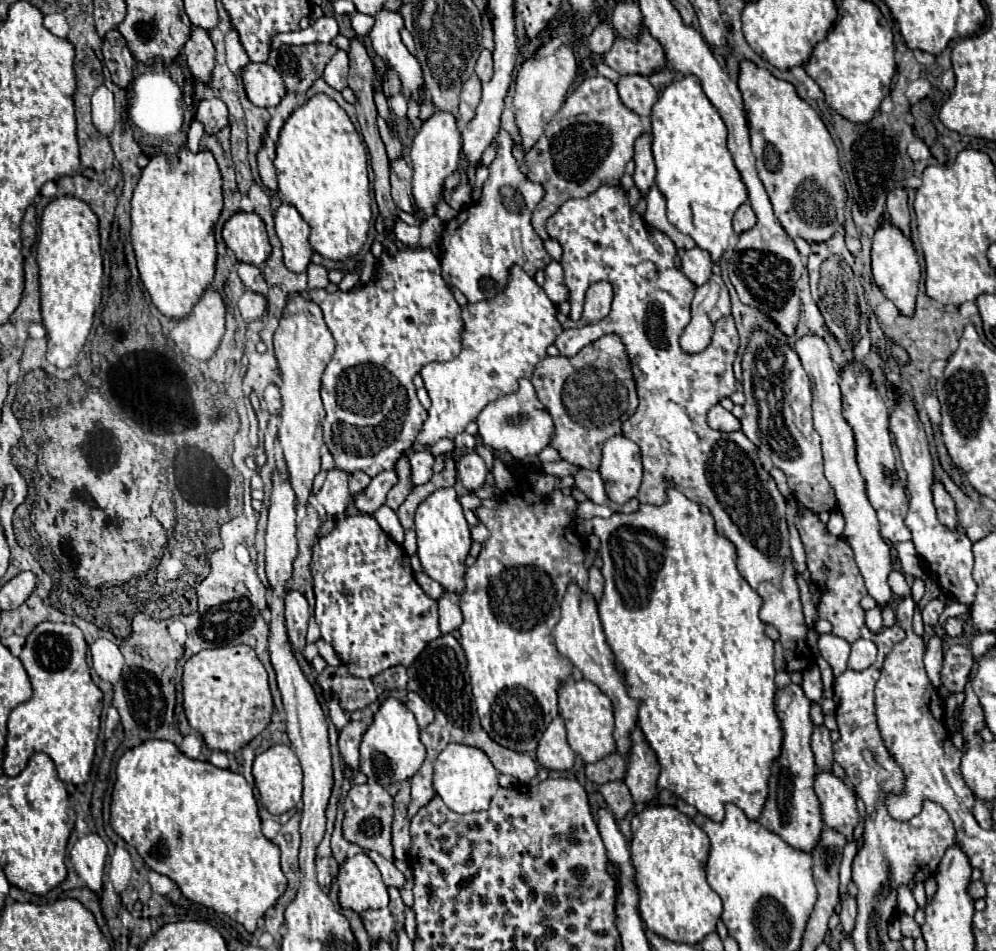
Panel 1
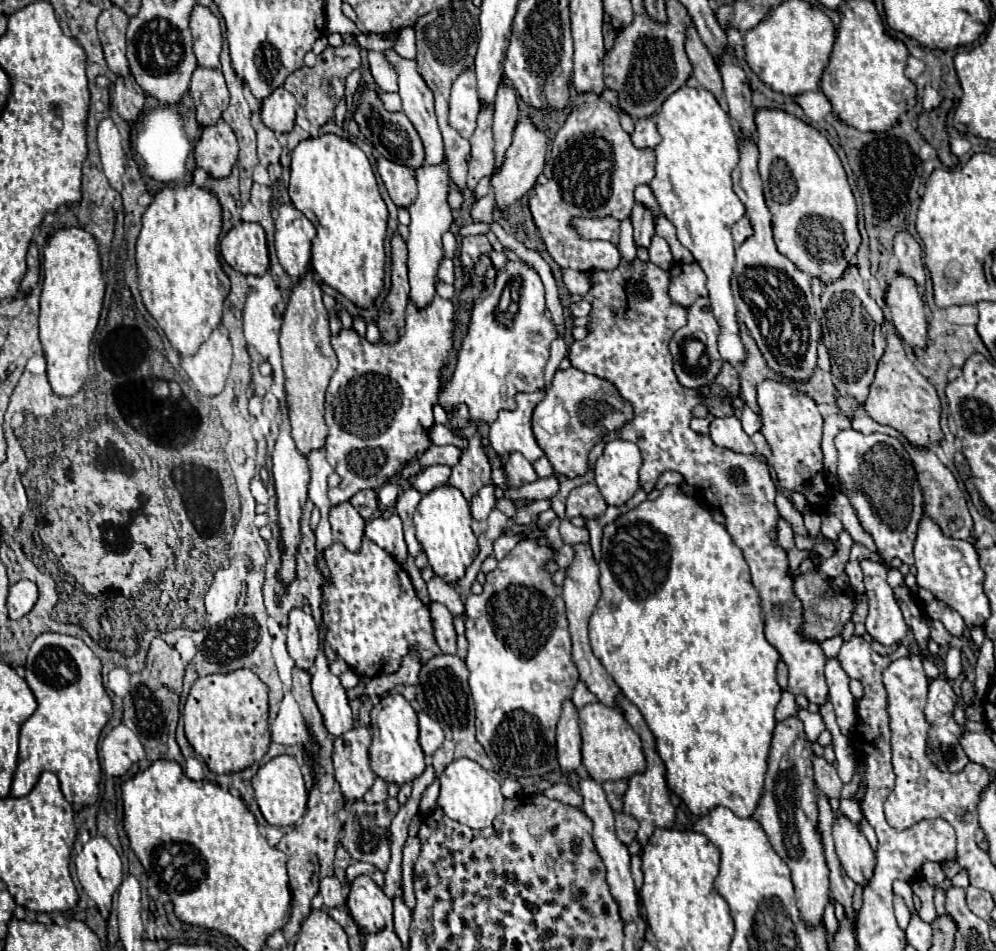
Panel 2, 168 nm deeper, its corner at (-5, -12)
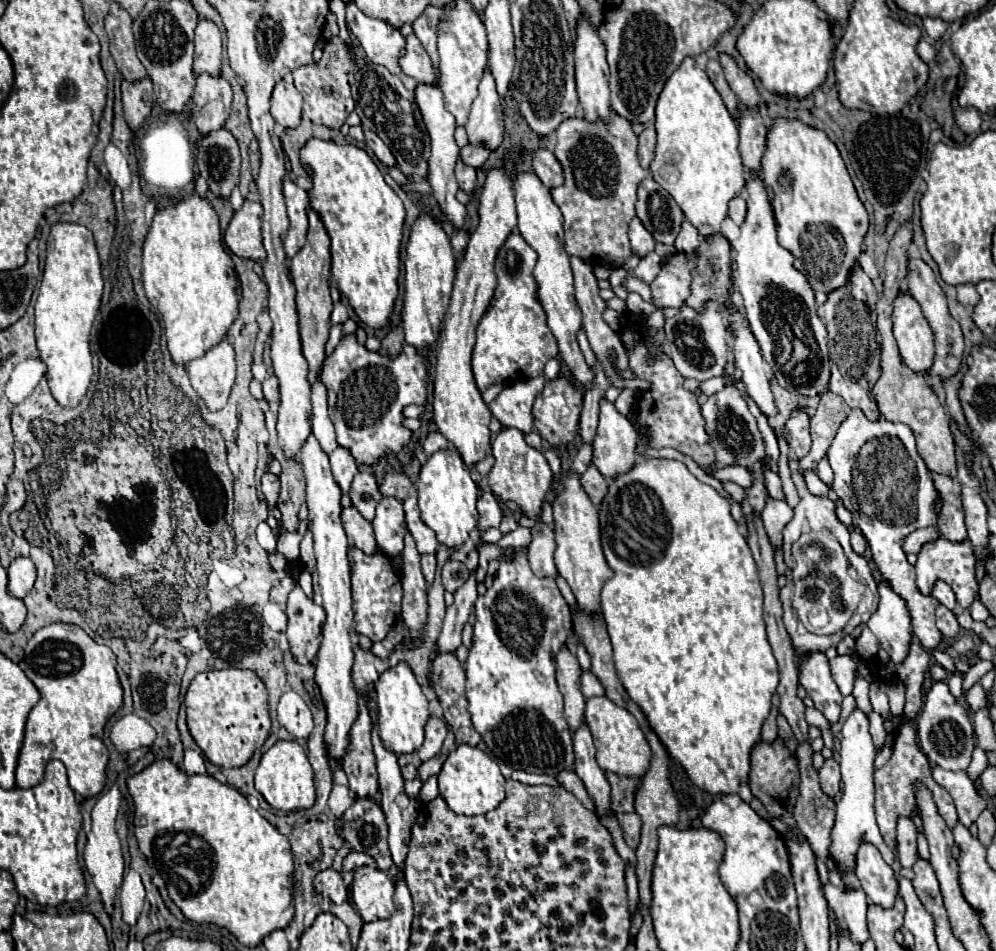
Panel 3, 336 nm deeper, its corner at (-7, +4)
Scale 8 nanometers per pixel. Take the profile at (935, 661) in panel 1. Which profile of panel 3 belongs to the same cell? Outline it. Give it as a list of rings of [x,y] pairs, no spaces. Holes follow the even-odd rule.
[[[945,680],[933,682],[931,690],[927,692],[923,710],[917,720],[917,734],[921,750],[925,752],[931,764],[937,764],[945,770],[967,770],[975,748],[975,730],[967,706],[949,692]]]

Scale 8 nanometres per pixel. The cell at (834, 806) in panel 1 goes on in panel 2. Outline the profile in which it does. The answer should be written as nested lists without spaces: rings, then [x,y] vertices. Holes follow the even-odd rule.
[[[841,816],[835,822],[833,838],[837,856],[847,876],[859,886],[869,884],[875,870],[875,852],[869,846],[863,832],[859,830],[859,826],[855,826],[849,818]]]

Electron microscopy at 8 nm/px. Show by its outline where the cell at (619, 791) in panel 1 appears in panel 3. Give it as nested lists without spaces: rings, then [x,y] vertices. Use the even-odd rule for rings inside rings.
[[[637,812],[617,814],[617,820],[619,820],[619,826],[623,830],[627,846],[635,850],[637,844],[639,844],[639,832],[641,832],[641,818],[639,818],[639,814]]]

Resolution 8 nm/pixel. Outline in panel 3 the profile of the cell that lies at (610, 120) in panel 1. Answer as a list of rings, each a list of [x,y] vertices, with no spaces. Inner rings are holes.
[[[611,110],[609,120],[597,120],[587,122],[583,116],[573,116],[561,122],[561,126],[555,130],[555,146],[553,154],[559,160],[563,168],[565,182],[557,188],[551,188],[553,202],[559,206],[563,214],[563,228],[565,228],[565,252],[569,256],[577,256],[583,262],[591,266],[603,266],[603,268],[621,268],[625,260],[631,256],[631,244],[629,244],[629,222],[635,216],[635,200],[637,200],[637,184],[649,176],[649,170],[641,168],[637,158],[637,136],[631,130],[631,124],[627,118],[619,116]]]

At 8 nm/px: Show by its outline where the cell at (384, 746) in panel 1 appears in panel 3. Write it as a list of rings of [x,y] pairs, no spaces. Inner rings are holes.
[[[397,664],[395,668],[383,672],[375,684],[375,696],[379,706],[377,726],[383,746],[395,754],[411,754],[419,750],[423,744],[423,726],[429,718],[429,708],[411,668],[407,664]]]

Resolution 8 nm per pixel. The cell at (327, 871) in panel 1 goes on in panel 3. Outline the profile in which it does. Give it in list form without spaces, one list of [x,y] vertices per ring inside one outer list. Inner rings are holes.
[[[327,868],[323,872],[319,872],[313,880],[313,886],[319,894],[323,894],[325,898],[333,900],[335,904],[341,904],[347,900],[347,886],[343,884],[343,878],[337,870]]]

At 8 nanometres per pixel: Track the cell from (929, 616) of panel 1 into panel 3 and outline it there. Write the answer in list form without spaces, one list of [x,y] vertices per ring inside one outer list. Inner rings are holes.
[[[939,606],[935,614],[937,614],[937,628],[939,628],[939,632],[945,636],[945,640],[957,638],[959,632],[961,632],[961,628],[959,628],[959,624],[957,624],[955,614],[953,614],[949,608],[945,608],[945,606]]]

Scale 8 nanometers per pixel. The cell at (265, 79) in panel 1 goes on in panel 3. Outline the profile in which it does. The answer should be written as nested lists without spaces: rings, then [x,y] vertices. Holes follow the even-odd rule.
[[[283,78],[275,84],[271,96],[271,116],[285,128],[295,128],[301,120],[301,104],[303,96],[291,82],[291,78]]]

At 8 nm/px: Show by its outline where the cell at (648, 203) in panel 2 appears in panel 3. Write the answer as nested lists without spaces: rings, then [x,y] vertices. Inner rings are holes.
[[[649,176],[639,184],[637,190],[637,216],[641,218],[643,226],[653,234],[657,242],[673,244],[679,226],[683,222],[683,212],[671,200],[669,192],[663,192],[659,184]]]

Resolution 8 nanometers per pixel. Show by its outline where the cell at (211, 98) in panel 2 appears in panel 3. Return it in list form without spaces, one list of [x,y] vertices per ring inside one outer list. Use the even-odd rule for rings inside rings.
[[[207,72],[199,74],[193,94],[191,114],[203,136],[207,132],[219,130],[225,124],[229,116],[231,100],[233,100],[233,90],[225,78],[221,76],[215,78]]]

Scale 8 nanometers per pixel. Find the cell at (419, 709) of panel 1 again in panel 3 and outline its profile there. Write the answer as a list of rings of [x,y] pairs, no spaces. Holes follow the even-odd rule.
[[[429,716],[427,724],[425,724],[425,742],[423,746],[417,750],[421,760],[429,760],[431,756],[435,756],[443,744],[447,736],[447,724],[443,718],[437,716]]]

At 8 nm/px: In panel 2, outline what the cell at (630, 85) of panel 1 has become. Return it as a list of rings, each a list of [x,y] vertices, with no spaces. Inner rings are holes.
[[[653,118],[637,120],[631,140],[633,140],[633,144],[637,148],[651,148],[653,150],[661,142],[661,136],[659,136],[659,132],[655,128],[655,120]]]

